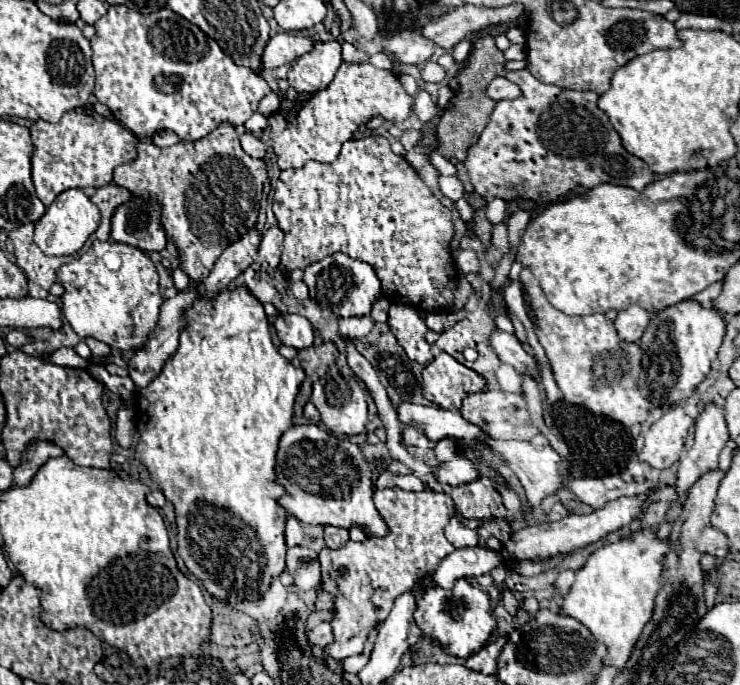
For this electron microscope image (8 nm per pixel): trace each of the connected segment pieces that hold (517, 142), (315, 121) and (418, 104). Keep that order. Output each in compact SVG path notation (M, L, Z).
M527 69L509 71L505 77L517 83L523 95L513 101L499 101L495 105L487 127L483 129L479 141L469 147L469 155L465 159L473 189L485 201L493 201L495 197L503 201L513 201L521 197L543 207L549 203L557 203L579 185L593 189L601 183L613 183L643 191L643 187L653 181L651 169L639 157L627 153L627 149L621 145L621 139L611 127L609 117L597 107L597 93L543 85Z
M343 63L329 87L311 95L311 99L301 105L295 123L289 123L281 113L267 117L279 169L297 169L307 161L335 163L343 143L353 137L353 131L357 131L359 125L365 125L375 115L381 115L391 123L401 123L409 117L411 103L413 99L391 71L375 69L371 63Z
M419 91L419 93L415 95L413 111L415 111L415 115L417 115L417 117L419 117L423 123L429 123L433 117L437 117L439 107L437 107L437 103L435 103L435 101L429 97L429 93Z

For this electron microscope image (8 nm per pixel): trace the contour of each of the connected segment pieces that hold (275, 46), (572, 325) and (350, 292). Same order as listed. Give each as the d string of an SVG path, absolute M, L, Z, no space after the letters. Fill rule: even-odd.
M277 33L271 37L271 41L265 47L263 53L263 69L273 69L285 63L291 63L299 59L301 55L313 51L317 39L313 37L303 37L303 35L293 35L293 33Z
M523 267L519 275L525 301L529 305L531 317L535 321L535 333L539 343L543 345L553 377L565 395L565 401L583 405L597 415L611 417L621 421L623 425L643 423L649 413L649 401L641 395L637 379L641 373L641 347L637 353L637 343L631 343L631 355L623 351L621 339L613 321L609 321L603 313L583 315L583 317L569 317L557 311L541 291L537 277L529 267Z
M333 253L317 263L311 263L305 269L303 281L309 287L309 297L317 301L323 309L333 311L333 315L337 317L369 315L373 305L383 297L381 281L377 279L373 267L369 267L369 263L363 263L359 259L351 259L345 253Z

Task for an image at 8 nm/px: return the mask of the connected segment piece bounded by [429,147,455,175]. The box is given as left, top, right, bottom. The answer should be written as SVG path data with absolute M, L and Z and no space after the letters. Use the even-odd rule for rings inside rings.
M433 147L433 151L429 153L429 161L431 161L431 165L433 165L441 175L455 175L455 165L453 165L451 161L447 161L445 157L441 157L435 147Z

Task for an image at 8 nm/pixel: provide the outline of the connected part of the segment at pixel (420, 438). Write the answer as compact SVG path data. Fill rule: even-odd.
M405 427L403 429L403 443L405 445L415 445L415 447L435 447L437 445L431 439L425 439L425 435L421 435L421 431L417 431L415 427Z

